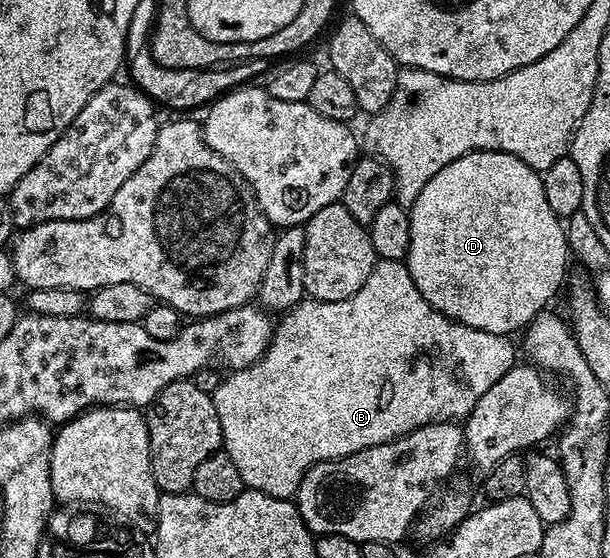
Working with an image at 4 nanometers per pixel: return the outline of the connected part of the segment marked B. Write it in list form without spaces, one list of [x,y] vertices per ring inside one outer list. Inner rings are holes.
[[[376,260],[369,279],[365,279],[357,295],[340,301],[304,299],[295,308],[286,310],[281,320],[283,322],[280,325],[278,322],[274,326],[271,342],[261,355],[261,359],[257,359],[257,363],[249,367],[236,369],[227,377],[224,376],[215,391],[211,393],[223,432],[222,452],[227,453],[229,459],[233,459],[246,488],[256,489],[274,497],[294,498],[305,471],[317,463],[336,461],[339,457],[348,457],[365,447],[394,441],[395,438],[403,437],[423,425],[432,425],[434,421],[466,418],[477,403],[477,399],[481,399],[481,395],[485,395],[485,391],[489,391],[489,387],[493,387],[493,383],[497,383],[497,379],[501,379],[501,375],[505,375],[505,371],[509,371],[517,361],[515,349],[510,345],[507,337],[493,335],[489,331],[477,331],[477,327],[465,327],[459,321],[450,321],[445,315],[437,312],[421,295],[421,291],[417,291],[417,283],[413,283],[403,261]]]

